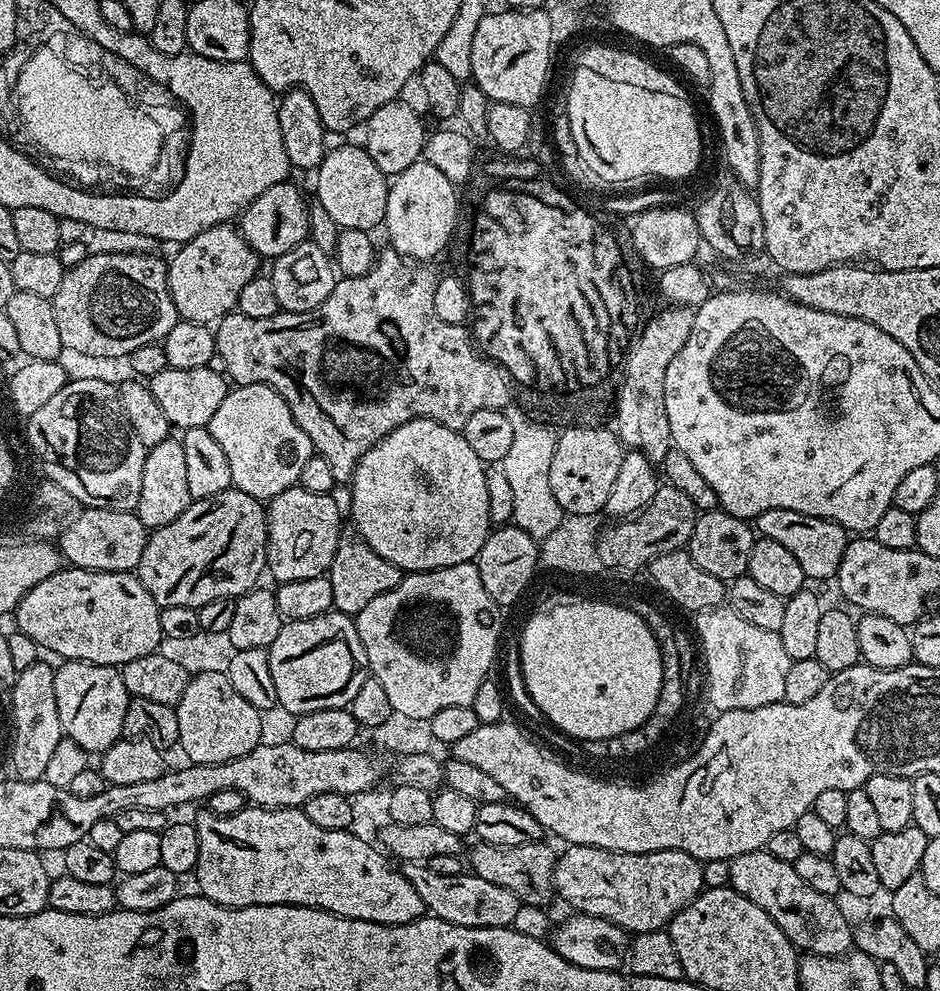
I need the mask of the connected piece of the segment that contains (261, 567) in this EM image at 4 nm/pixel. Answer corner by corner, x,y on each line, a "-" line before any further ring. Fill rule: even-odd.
230,487
222,490
222,494
193,500
182,514
178,514
178,518
174,518
174,522
155,529
140,552
140,561
134,572
161,608
190,606
198,609
206,602
214,602
214,598
235,598
257,587
261,583
260,575
265,575
267,562
268,518
265,505
250,494

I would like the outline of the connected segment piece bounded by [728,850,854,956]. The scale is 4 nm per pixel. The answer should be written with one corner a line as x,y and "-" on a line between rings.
766,850
738,854
728,861
730,878
728,883
742,898
750,898
754,906
762,906
766,914
790,938
792,945
801,953
813,956
840,956
853,947
853,925
848,924
837,901
826,894
818,894
806,882
802,882
792,864
774,858

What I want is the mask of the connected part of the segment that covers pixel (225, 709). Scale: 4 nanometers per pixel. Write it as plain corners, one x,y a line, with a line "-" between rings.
227,672
198,673
189,675
186,690
182,690
182,698
174,705
178,718
178,748
184,751
194,764
221,764
234,758
242,758
257,748
261,735
261,709
250,706
234,686
230,686

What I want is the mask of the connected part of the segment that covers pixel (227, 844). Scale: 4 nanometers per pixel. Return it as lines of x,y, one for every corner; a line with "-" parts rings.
246,806
233,816
216,816
213,812
201,811
200,817
194,820
198,830
198,862
194,879
199,895
205,896
215,904
227,908
249,908
255,904
296,904
299,908
321,908
323,912
333,912
336,916
344,916
347,920
365,920
375,924
409,924
425,915
426,909
422,898
418,898
418,890
410,886
399,867
391,868
388,865
389,857
379,847
371,848
360,836
355,836
352,830
322,830
322,826
314,826
310,818
300,808
262,808
259,806

